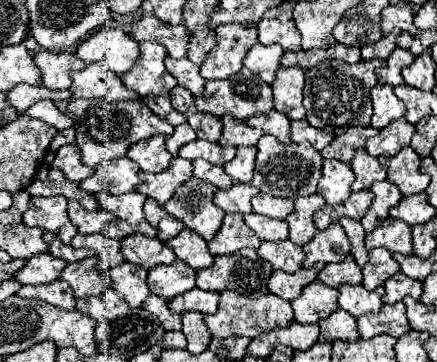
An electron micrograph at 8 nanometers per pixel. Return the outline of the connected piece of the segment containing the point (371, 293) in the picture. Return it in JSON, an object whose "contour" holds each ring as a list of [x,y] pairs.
{"contour":[[[361,284],[359,286],[341,286],[339,288],[339,308],[349,312],[351,316],[359,318],[363,314],[381,310],[383,294],[385,294],[383,288],[365,290]]]}

